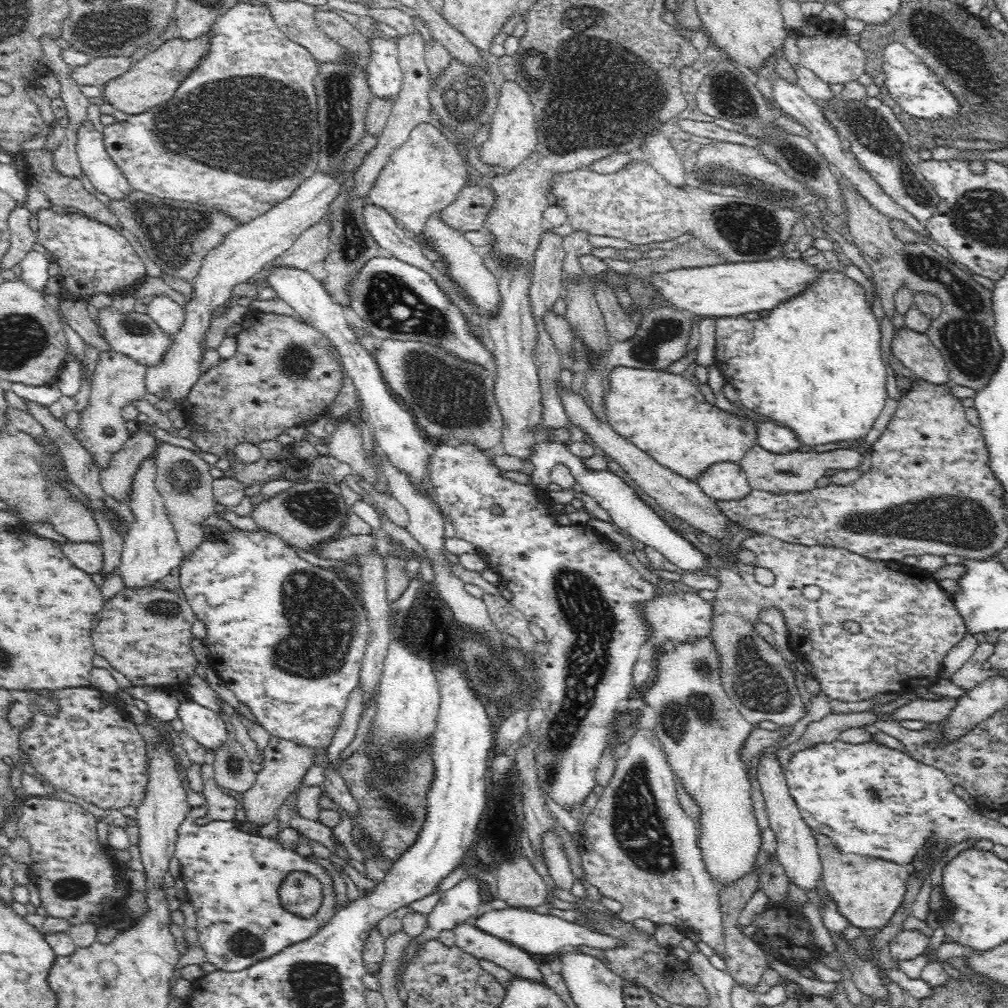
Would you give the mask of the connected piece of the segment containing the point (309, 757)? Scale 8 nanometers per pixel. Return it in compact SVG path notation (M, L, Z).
M270 734L266 746L262 748L262 768L258 772L254 772L255 782L252 787L246 788L246 791L242 792L241 804L243 805L241 806L247 814L246 822L253 826L260 826L272 817L276 817L278 808L292 793L292 790L302 785L303 776L316 760L318 752L320 750L315 747L315 744L304 744Z

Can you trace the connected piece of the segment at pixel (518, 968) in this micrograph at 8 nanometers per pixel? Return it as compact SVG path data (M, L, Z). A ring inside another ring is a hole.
M456 920L448 929L454 935L453 944L464 952L506 968L516 979L546 986L539 964L526 951L466 920Z

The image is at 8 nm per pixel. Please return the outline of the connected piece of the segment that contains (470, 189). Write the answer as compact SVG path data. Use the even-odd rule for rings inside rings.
M466 185L460 188L456 196L442 206L434 215L450 227L459 232L479 230L482 216L492 204L492 195L486 187Z

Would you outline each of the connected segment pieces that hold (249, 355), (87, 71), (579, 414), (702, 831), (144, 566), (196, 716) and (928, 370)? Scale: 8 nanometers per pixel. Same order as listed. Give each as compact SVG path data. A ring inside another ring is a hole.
M251 308L244 315L241 326L241 332L235 335L234 355L202 372L188 388L184 396L186 404L181 407L186 416L186 426L190 429L189 438L198 447L205 447L220 457L224 457L222 448L233 450L236 443L246 441L256 445L262 440L275 439L286 428L308 426L336 400L344 382L341 367L331 353L330 344L324 343L322 336L308 323L300 322L292 316Z
M101 55L81 67L71 67L71 77L79 85L100 87L110 77L116 77L131 64L132 55Z
M560 388L559 394L563 402L563 408L567 418L576 425L583 426L583 429L590 435L597 445L609 454L615 462L617 462L628 474L632 480L644 490L644 492L654 498L656 504L683 520L696 530L700 530L704 534L716 538L718 540L728 539L735 530L735 525L730 522L724 512L718 507L718 501L709 498L704 494L702 489L696 485L694 480L684 478L676 473L668 470L668 468L656 463L656 461L648 458L648 455L639 451L636 447L624 442L624 439L617 438L612 430L608 430L605 420L600 422L596 417L591 417L582 402L582 398L569 390Z
M755 631L751 638L752 644L748 648L759 663L748 664L742 676L726 678L726 650L716 655L710 642L712 640L707 637L696 644L680 644L680 647L660 651L655 662L655 681L644 685L639 694L641 701L652 708L656 720L654 728L650 730L650 742L660 747L675 783L696 805L696 814L692 818L694 843L704 871L708 873L712 885L718 888L735 883L742 875L750 873L760 846L760 832L750 799L748 766L741 755L744 740L752 728L759 727L761 721L793 726L806 711L781 652Z
M146 458L143 466L134 475L130 484L132 494L128 505L134 515L134 523L124 528L125 535L122 548L120 548L120 563L115 569L114 576L118 576L122 588L144 588L160 581L165 575L172 573L177 564L182 549L176 541L172 524L169 522L167 511L161 502L160 496L154 490L153 479L155 475L152 458Z
M192 700L178 704L177 717L180 718L186 734L200 746L216 749L228 741L228 732L220 713Z
M907 328L895 332L892 352L898 359L914 372L917 378L938 385L948 384L947 368L942 362L939 350L924 334Z

